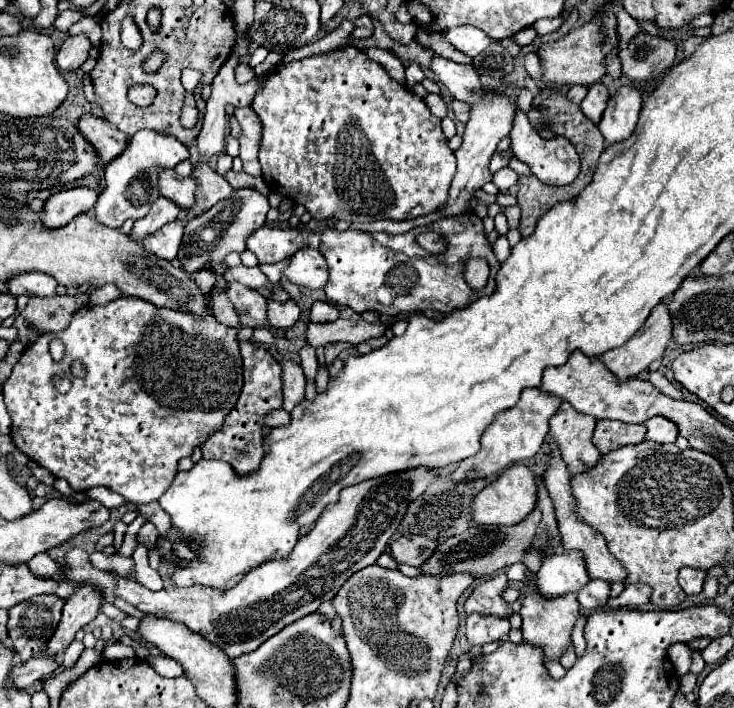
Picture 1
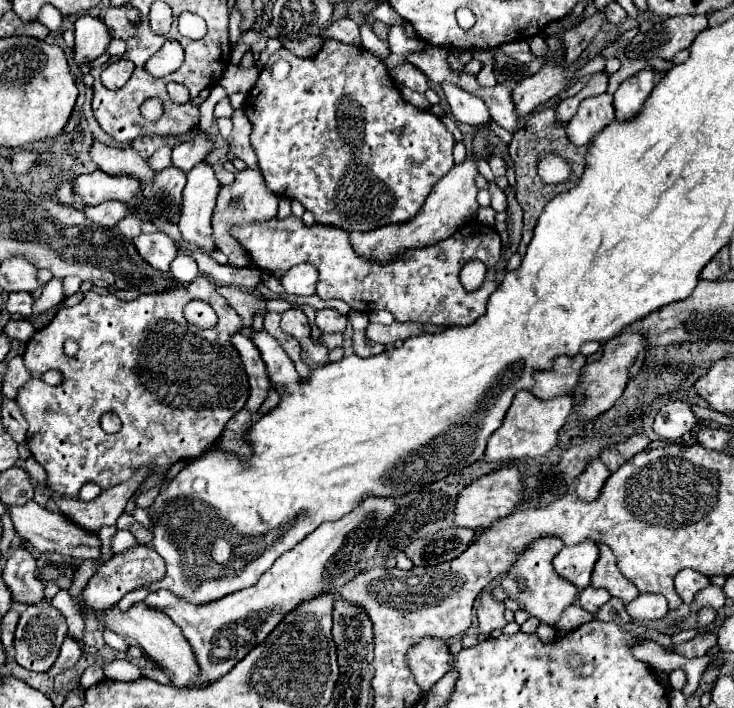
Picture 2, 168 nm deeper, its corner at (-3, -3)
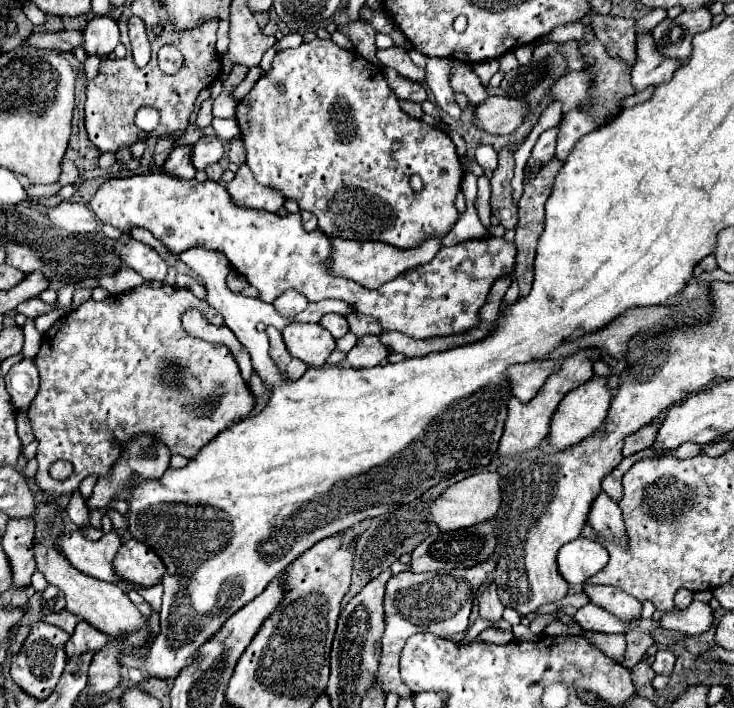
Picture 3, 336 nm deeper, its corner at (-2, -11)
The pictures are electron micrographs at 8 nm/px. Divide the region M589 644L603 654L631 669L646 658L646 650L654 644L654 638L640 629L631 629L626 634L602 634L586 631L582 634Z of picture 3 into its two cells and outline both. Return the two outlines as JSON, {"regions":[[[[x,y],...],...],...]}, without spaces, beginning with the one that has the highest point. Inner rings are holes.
{"regions":[[[[631,629],[625,634],[624,659],[620,662],[625,668],[631,669],[636,666],[641,659],[646,658],[646,650],[654,644],[654,638],[649,633],[640,629]]],[[[586,631],[582,634],[589,644],[600,649],[603,654],[612,658],[615,662],[621,662],[624,659],[625,634],[602,634],[597,632]]]]}

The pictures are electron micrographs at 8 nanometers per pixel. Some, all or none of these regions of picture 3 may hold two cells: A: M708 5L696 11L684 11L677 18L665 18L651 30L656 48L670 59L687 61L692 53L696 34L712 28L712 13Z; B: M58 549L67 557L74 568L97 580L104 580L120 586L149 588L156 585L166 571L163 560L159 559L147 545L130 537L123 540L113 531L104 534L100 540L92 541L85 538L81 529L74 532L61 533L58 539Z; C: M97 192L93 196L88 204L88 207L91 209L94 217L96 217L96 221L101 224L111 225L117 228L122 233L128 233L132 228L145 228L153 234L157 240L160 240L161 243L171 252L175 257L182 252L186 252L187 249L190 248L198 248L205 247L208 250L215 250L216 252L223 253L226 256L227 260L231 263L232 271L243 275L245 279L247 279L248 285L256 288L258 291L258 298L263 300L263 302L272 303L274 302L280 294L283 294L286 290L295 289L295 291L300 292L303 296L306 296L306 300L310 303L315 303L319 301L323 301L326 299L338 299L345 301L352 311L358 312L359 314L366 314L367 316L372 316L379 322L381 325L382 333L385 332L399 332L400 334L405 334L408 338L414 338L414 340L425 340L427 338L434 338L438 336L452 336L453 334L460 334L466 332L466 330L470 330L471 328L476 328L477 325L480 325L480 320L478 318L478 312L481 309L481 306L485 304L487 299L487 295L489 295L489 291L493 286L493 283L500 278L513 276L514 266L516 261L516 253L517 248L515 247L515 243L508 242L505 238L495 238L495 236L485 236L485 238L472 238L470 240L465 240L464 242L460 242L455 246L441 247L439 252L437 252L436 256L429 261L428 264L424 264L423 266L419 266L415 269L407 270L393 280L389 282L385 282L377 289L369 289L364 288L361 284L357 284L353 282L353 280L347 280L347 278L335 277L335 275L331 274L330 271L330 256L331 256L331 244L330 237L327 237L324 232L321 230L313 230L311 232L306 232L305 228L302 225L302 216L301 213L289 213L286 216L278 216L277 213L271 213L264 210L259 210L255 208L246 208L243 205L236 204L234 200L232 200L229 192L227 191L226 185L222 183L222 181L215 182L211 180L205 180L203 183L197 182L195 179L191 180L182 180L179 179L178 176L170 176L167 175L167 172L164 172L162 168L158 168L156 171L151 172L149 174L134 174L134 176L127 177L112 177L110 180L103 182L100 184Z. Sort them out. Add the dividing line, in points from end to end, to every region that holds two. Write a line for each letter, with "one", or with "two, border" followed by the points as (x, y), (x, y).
A: one
B: two, border (123, 540), (111, 561), (111, 566), (125, 583)
C: one

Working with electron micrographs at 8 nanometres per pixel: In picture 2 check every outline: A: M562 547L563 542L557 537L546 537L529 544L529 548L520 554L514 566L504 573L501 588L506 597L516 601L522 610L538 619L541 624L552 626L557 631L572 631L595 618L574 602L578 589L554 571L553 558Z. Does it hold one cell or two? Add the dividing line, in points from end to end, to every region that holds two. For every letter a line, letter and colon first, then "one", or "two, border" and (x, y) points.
A: two, border (575, 603), (572, 603), (561, 614), (555, 625), (556, 628)

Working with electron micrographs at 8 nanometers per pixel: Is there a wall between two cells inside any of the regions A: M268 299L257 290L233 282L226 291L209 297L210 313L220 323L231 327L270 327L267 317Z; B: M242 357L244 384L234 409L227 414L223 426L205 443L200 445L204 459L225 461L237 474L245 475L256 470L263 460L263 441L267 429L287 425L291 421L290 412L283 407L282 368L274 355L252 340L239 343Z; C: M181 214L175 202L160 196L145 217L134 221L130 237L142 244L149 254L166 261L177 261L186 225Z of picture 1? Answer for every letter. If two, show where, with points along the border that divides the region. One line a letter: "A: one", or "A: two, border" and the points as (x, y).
A: two, border (226, 291), (236, 311), (239, 325)
B: two, border (281, 407), (271, 410), (263, 418), (262, 422), (267, 428)
C: two, border (180, 217), (163, 224), (154, 232), (150, 232), (141, 241), (142, 243)

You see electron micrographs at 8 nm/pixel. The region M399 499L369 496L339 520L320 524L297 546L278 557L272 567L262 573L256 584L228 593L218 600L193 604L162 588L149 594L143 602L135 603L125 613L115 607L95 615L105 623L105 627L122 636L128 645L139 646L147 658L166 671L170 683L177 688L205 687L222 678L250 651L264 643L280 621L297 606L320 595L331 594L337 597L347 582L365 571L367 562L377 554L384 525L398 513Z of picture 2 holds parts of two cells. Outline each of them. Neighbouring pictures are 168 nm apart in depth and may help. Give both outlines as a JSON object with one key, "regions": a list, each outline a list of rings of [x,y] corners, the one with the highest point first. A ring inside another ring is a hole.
{"regions":[[[[369,496],[339,520],[320,524],[297,546],[278,557],[249,588],[205,604],[193,604],[162,588],[149,594],[143,604],[165,611],[180,626],[185,639],[192,645],[201,679],[211,684],[264,643],[280,621],[297,606],[320,595],[337,597],[347,582],[365,571],[367,562],[377,554],[384,525],[398,513],[399,499]]],[[[140,601],[131,606],[125,613],[115,607],[105,612],[95,613],[95,615],[105,623],[105,627],[116,635],[122,636],[128,645],[139,646],[147,658],[166,671],[170,677],[170,683],[177,688],[206,686],[204,679],[201,679],[200,666],[197,664],[192,645],[189,645],[185,639],[180,626],[174,623],[165,611],[149,608],[147,604]]]]}

